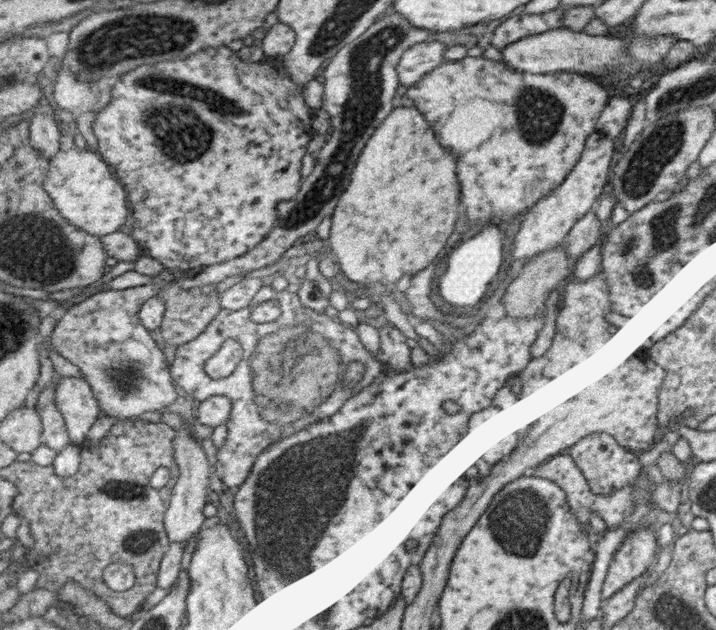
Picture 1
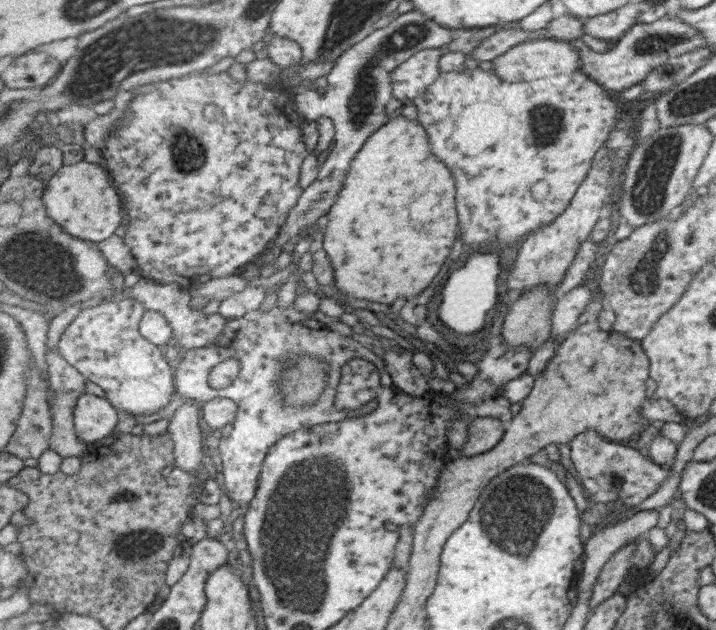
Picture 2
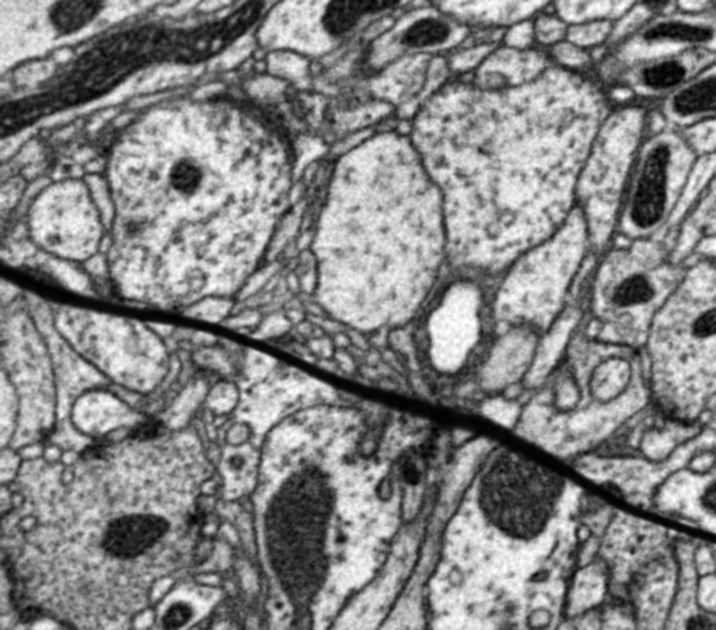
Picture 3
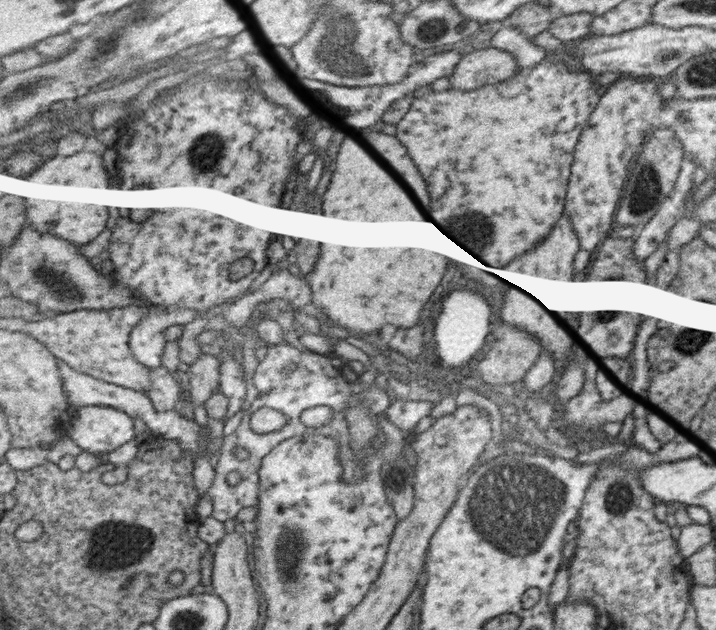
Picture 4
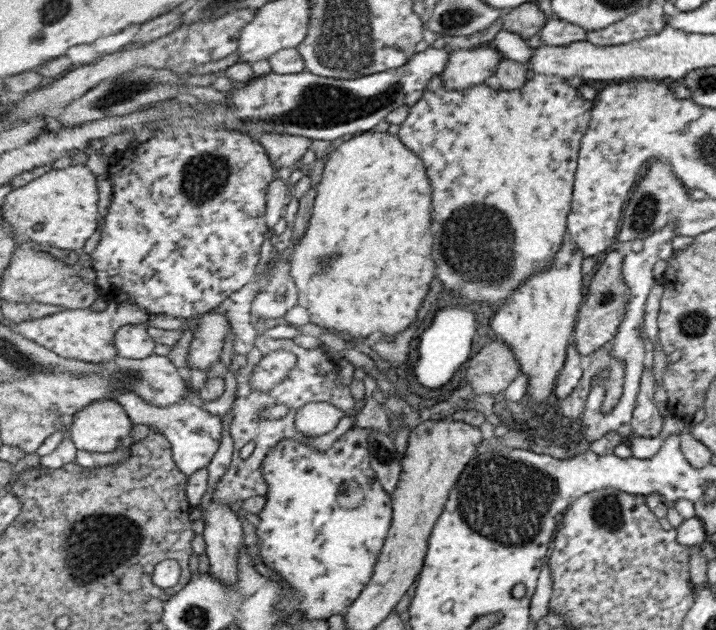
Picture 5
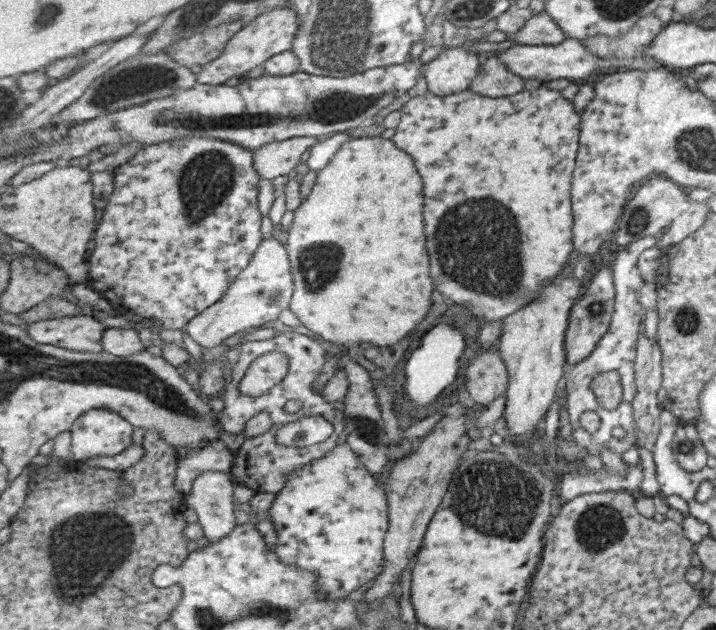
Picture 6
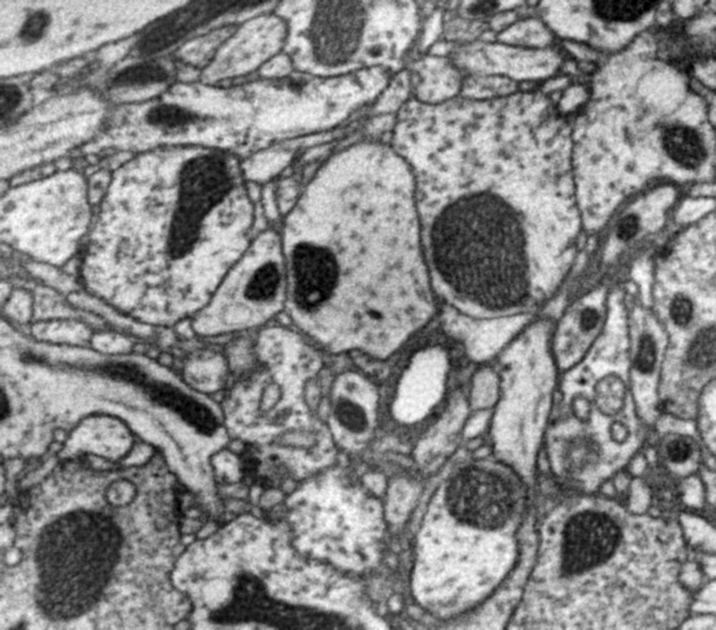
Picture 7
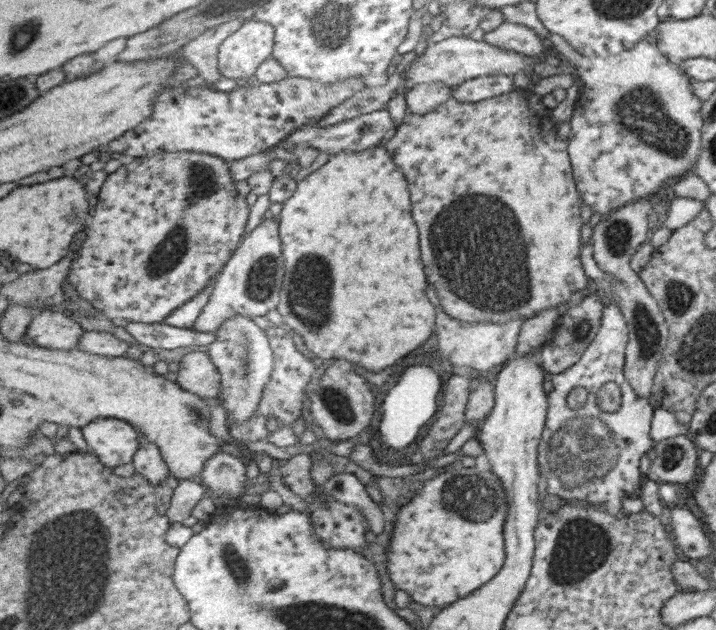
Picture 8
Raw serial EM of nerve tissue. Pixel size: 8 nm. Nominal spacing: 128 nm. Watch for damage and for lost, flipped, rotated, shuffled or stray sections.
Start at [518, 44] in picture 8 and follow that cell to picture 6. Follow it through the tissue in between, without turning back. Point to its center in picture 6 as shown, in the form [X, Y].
[542, 30]

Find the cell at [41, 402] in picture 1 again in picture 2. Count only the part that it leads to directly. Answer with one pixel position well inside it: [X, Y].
[67, 383]

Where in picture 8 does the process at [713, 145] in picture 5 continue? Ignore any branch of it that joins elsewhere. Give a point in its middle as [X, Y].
[645, 126]

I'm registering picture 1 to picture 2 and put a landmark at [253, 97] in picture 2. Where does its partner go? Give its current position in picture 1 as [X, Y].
[248, 91]

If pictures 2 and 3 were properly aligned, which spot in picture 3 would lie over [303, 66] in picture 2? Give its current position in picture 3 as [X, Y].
[300, 73]

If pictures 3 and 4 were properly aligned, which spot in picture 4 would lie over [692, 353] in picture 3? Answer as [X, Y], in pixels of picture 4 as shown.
[685, 366]

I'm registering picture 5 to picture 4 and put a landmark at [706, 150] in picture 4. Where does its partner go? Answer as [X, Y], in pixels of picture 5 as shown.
[708, 163]

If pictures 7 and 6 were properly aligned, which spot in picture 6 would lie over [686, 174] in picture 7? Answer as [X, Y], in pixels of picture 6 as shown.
[686, 174]

